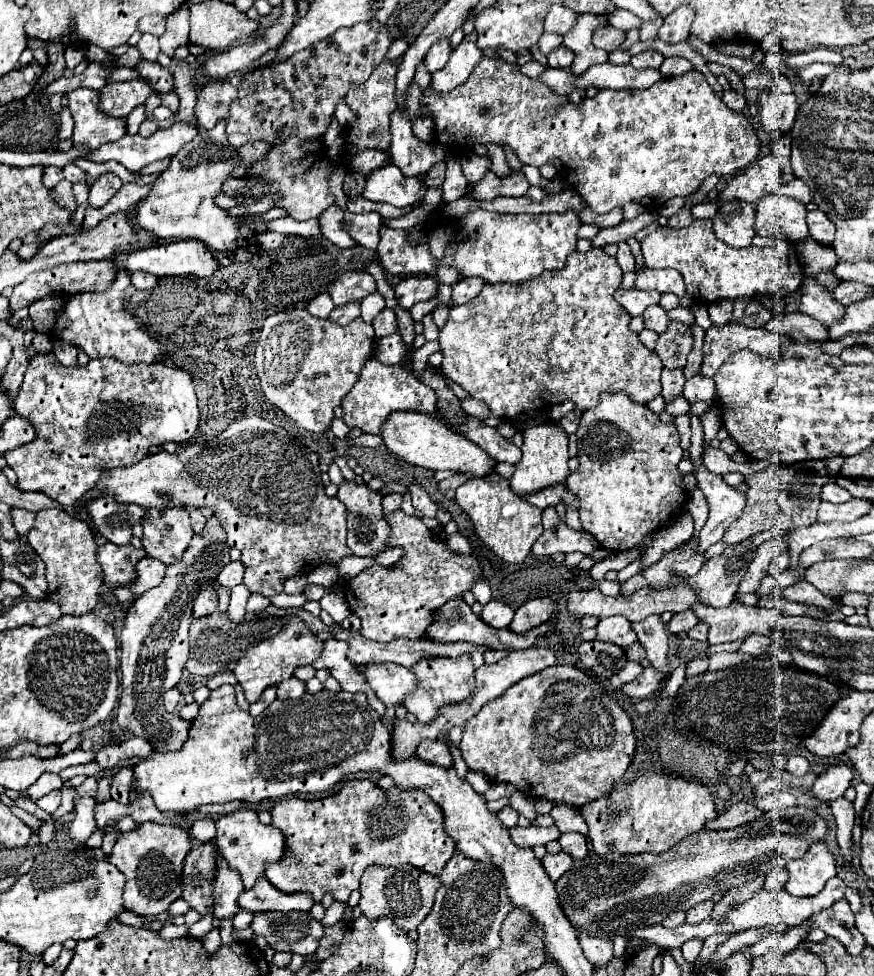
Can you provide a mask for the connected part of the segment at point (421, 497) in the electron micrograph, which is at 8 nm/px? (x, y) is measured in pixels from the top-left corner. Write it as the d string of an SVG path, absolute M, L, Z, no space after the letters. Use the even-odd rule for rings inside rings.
M409 486L409 494L413 498L413 506L417 512L421 512L425 518L435 518L437 514L437 506L431 502L431 498L427 496L427 492L421 486Z

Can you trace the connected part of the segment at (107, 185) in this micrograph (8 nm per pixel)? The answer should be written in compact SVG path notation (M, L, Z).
M103 174L99 176L91 190L89 190L89 206L91 208L101 208L109 202L109 198L123 186L123 182L115 174Z

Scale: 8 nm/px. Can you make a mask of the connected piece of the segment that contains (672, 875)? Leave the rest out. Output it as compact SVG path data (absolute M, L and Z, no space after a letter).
M795 806L785 812L767 812L755 822L737 826L733 830L701 830L693 836L683 838L665 854L587 854L583 862L577 862L571 870L567 870L557 882L557 900L569 918L571 926L593 934L597 938L627 936L631 930L641 926L659 924L665 920L669 912L689 910L691 906L711 900L717 892L725 892L731 886L739 886L743 882L753 880L755 876L765 876L775 866L785 866L789 858L801 858L813 842L823 842L829 832L829 824L815 810L805 806Z

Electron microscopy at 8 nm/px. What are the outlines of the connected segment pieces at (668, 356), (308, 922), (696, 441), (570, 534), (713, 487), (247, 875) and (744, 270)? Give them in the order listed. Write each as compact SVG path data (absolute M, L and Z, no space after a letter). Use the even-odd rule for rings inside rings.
M671 320L667 330L659 334L659 340L655 344L655 354L661 358L663 368L675 370L685 366L691 346L693 346L693 334L689 334L689 326Z
M257 912L251 928L255 936L263 936L275 952L313 954L323 938L323 924L309 912Z
M691 416L691 460L699 462L701 458L701 444L703 444L703 426L697 416Z
M555 508L543 510L543 534L533 544L531 554L533 556L553 556L557 552L569 554L569 552L581 552L581 554L593 554L599 548L593 534L589 532L577 532L569 526L565 526Z
M697 470L693 474L709 504L709 518L699 532L699 552L705 552L705 548L719 542L729 524L741 516L741 510L745 508L745 494L707 470Z
M243 808L233 814L219 816L215 824L217 824L217 836L215 836L217 848L221 856L229 862L229 866L233 866L233 870L241 874L245 888L251 888L255 882L265 878L265 866L281 862L281 858L285 858L287 854L285 836L281 834L281 830L277 830L271 824L261 824L253 810Z
M713 218L693 220L685 228L659 228L641 242L643 258L647 268L673 268L685 278L687 294L703 304L713 304L719 300L753 298L759 294L787 296L801 288L803 270L799 264L797 250L791 242L775 238L773 246L757 248L729 248L713 234Z

